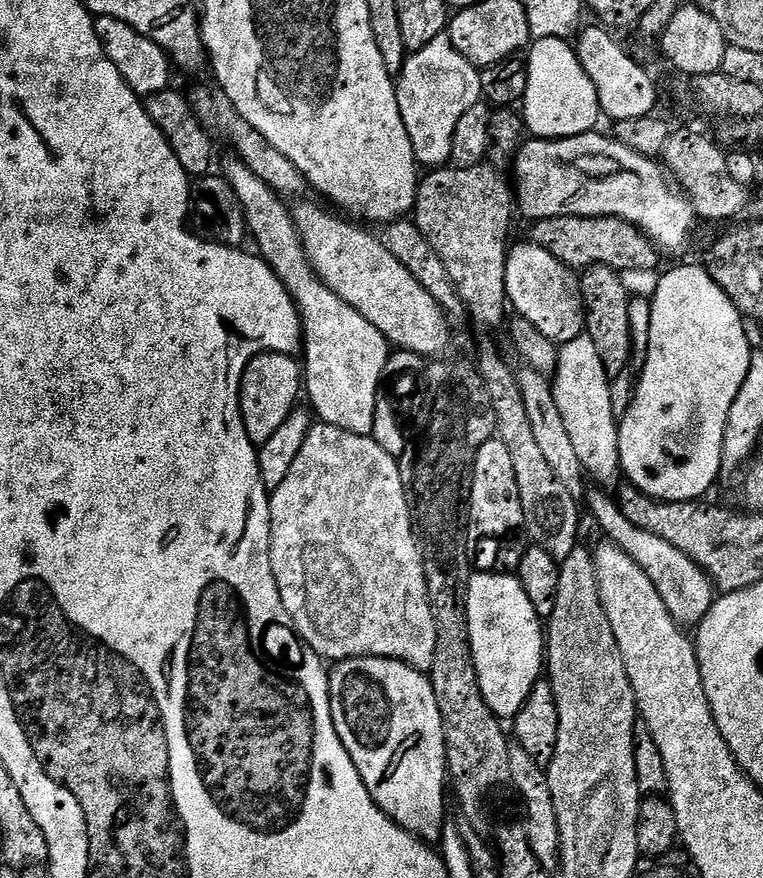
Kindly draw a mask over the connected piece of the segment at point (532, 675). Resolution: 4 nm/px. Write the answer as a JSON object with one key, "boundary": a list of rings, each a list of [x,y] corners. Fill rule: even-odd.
{"boundary":[[[473,571],[468,587],[468,629],[482,698],[486,698],[486,706],[490,706],[501,721],[511,721],[522,710],[526,698],[530,698],[530,690],[534,690],[537,680],[541,679],[546,664],[546,628],[530,598],[526,598],[519,576],[507,572]]]}

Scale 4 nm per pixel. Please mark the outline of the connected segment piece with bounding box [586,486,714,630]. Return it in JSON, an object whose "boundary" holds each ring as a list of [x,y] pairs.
{"boundary":[[[592,486],[587,489],[586,501],[588,500],[588,508],[592,511],[593,518],[600,523],[601,530],[608,534],[609,541],[616,543],[623,552],[630,554],[630,558],[634,558],[634,562],[638,562],[638,566],[642,566],[642,570],[646,570],[650,582],[654,582],[658,594],[662,594],[666,610],[670,610],[677,624],[688,630],[695,629],[712,609],[714,599],[712,579],[682,550],[670,546],[670,542],[646,530],[635,528],[626,518],[626,514],[620,512],[619,503],[613,497],[611,500],[607,494],[609,493],[603,487]]]}

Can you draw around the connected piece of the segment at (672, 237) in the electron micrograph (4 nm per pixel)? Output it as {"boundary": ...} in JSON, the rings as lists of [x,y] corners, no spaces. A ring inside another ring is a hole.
{"boundary":[[[593,130],[561,140],[525,139],[514,161],[514,200],[519,211],[521,208],[532,222],[559,216],[617,216],[642,229],[657,249],[665,253],[682,251],[692,236],[692,227],[698,224],[692,203],[653,157],[634,151],[611,135],[599,136],[598,133]]]}

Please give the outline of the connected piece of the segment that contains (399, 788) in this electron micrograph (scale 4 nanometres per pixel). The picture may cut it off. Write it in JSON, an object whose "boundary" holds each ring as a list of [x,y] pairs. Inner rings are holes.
{"boundary":[[[355,656],[353,660],[339,661],[331,669],[328,693],[338,738],[342,738],[342,746],[346,746],[370,798],[374,798],[374,802],[395,824],[413,832],[419,840],[439,841],[446,823],[444,780],[448,759],[442,714],[438,710],[438,698],[434,698],[431,679],[400,660],[385,656]]]}

